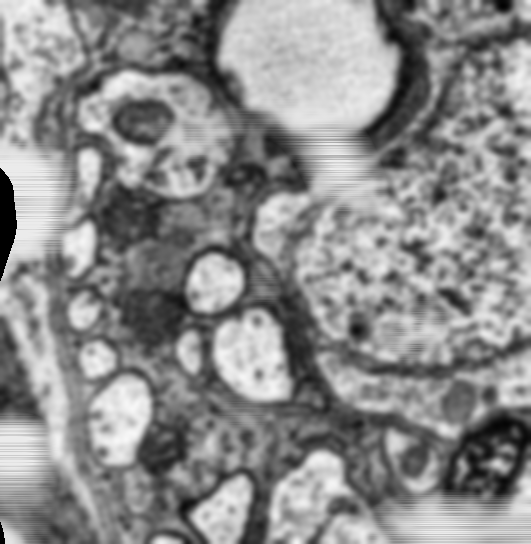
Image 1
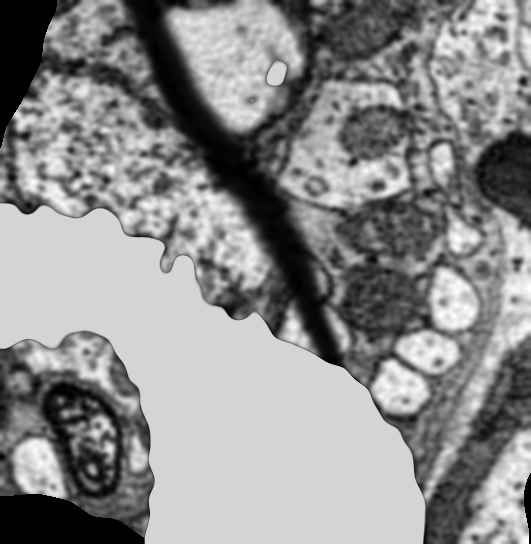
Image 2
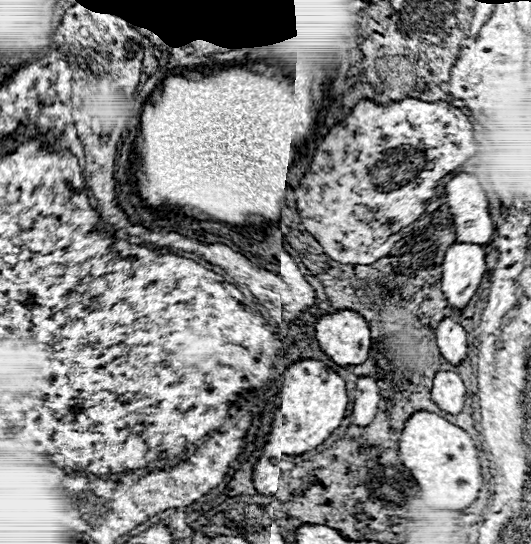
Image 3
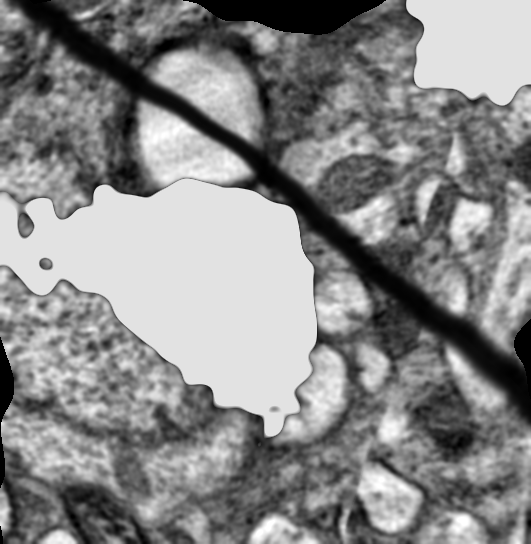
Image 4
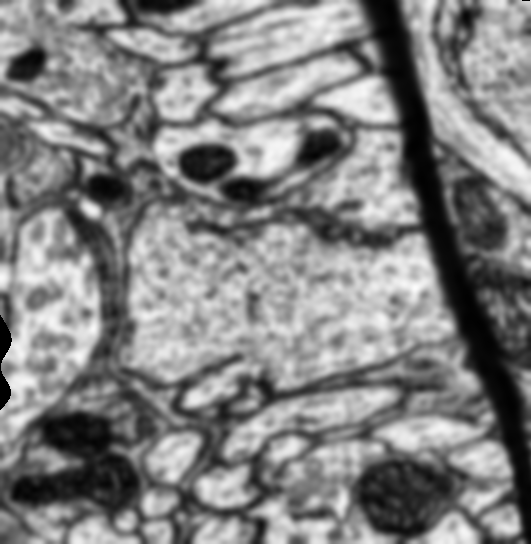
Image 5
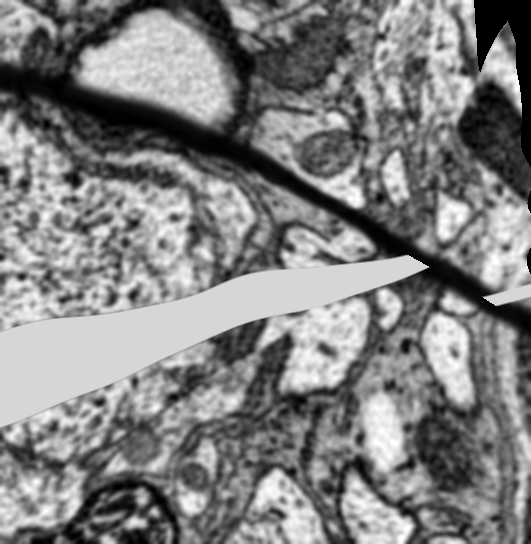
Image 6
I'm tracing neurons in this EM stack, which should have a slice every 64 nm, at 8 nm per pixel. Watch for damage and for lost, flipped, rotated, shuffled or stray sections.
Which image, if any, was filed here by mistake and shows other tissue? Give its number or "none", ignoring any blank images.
5

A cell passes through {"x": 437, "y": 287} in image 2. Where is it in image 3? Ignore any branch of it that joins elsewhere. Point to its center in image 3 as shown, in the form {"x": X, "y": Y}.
{"x": 452, "y": 340}

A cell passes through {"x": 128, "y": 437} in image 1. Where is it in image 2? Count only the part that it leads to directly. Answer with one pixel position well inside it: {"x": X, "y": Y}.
{"x": 403, "y": 391}

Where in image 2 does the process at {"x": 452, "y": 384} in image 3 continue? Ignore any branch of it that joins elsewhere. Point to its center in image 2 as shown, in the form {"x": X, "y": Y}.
{"x": 429, "y": 351}

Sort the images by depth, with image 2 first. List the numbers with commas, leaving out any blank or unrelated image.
2, 6, 4, 1, 3

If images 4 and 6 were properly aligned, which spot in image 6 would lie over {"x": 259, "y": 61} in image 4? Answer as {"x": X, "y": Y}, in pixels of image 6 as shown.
{"x": 242, "y": 34}

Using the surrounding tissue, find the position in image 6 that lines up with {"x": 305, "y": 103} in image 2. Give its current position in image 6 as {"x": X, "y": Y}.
{"x": 244, "y": 125}

